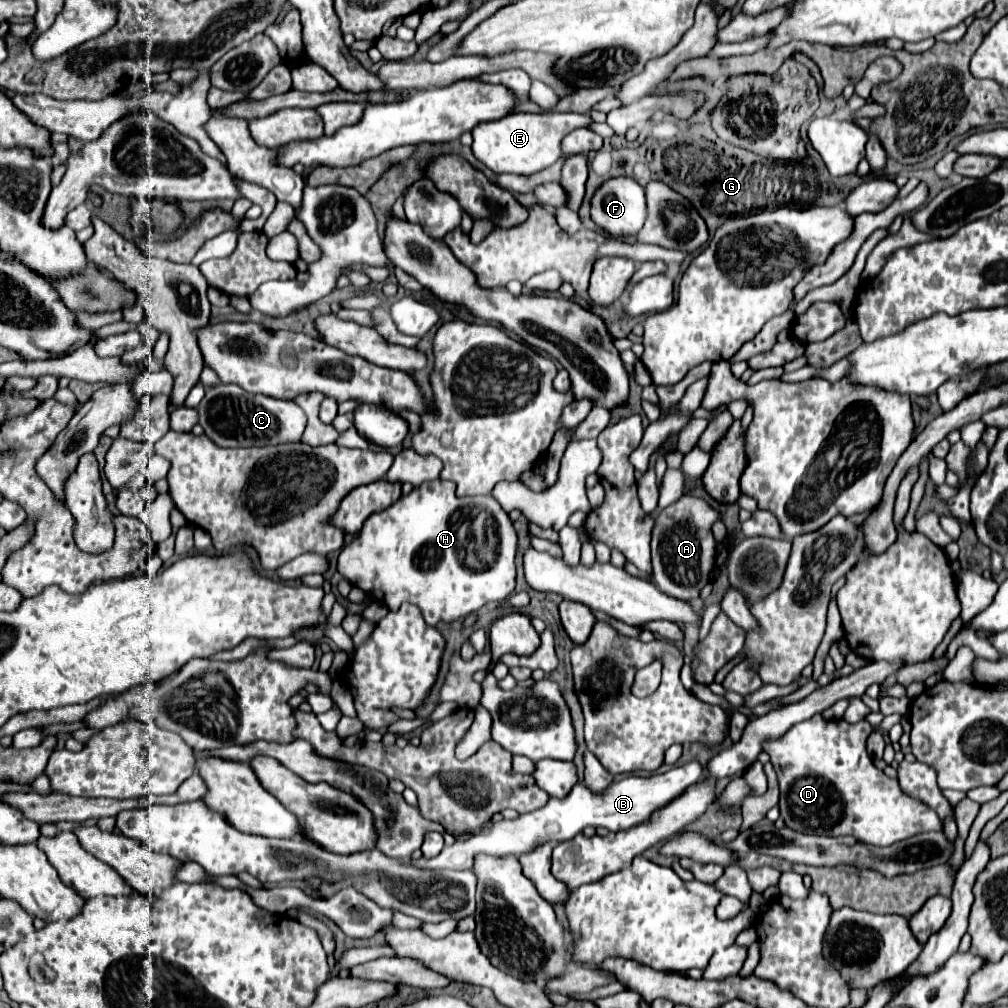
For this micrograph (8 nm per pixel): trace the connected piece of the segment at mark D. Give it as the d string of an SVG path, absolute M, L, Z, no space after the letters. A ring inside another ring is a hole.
M822 714L800 722L776 742L768 742L764 750L776 768L780 782L780 816L786 826L800 834L816 836L854 836L860 842L872 846L890 846L920 830L942 830L940 816L924 802L904 794L896 778L888 778L878 770L866 752L866 740L872 734L872 726L866 720L848 724L846 720L826 720Z

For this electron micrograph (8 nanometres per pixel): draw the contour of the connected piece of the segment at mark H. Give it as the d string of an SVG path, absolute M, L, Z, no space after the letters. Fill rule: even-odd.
M434 480L424 482L424 486L400 496L400 500L388 510L374 512L364 522L362 530L354 534L340 550L338 572L354 586L360 586L372 600L386 604L390 610L398 610L402 602L416 604L422 610L424 620L428 620L430 626L436 626L440 620L452 622L480 610L488 602L508 598L516 586L514 556L516 530L510 516L492 496L458 498L454 494L452 482ZM480 536L488 538L488 550L484 558L476 554L482 542L478 540Z

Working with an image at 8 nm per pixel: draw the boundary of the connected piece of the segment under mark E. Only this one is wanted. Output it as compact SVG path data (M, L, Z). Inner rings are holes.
M508 114L500 120L482 122L472 130L472 152L492 172L534 174L562 158L562 138L576 128L590 124L588 114Z

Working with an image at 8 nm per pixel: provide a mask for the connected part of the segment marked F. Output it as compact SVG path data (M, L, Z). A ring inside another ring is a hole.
M614 178L602 184L594 198L592 198L592 220L604 228L610 236L616 238L626 238L626 236L636 236L644 222L646 222L648 210L646 210L646 192L644 188L634 182L632 178Z

